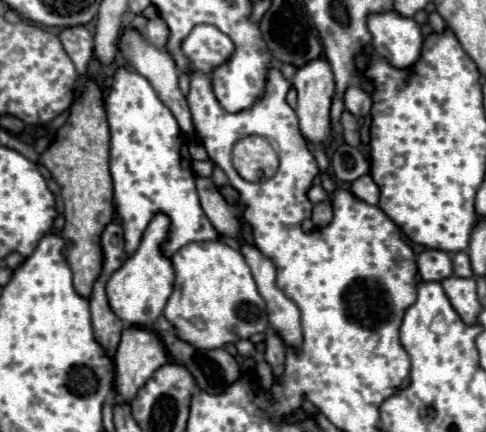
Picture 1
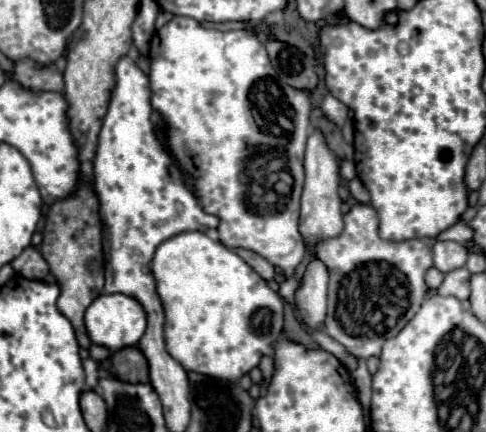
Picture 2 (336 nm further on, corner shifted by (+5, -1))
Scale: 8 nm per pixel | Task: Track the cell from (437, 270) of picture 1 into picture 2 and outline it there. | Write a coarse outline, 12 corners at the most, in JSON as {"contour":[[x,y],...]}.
{"contour":[[431,267],[425,275],[429,289],[441,285],[443,275],[439,269]]}

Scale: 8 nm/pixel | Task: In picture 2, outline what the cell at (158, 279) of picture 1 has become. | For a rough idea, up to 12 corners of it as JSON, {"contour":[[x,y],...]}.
{"contour":[[99,295],[85,311],[91,343],[137,345],[147,315],[133,297]]}

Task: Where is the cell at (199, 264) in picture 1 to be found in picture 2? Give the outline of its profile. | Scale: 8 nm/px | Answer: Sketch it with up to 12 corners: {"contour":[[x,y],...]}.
{"contour":[[183,231],[151,273],[167,351],[239,381],[283,301],[235,251]]}

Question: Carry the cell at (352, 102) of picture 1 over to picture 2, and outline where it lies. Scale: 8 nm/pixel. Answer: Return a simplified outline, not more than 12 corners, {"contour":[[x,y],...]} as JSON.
{"contour":[[333,95],[323,99],[321,111],[337,127],[347,121],[349,109]]}

